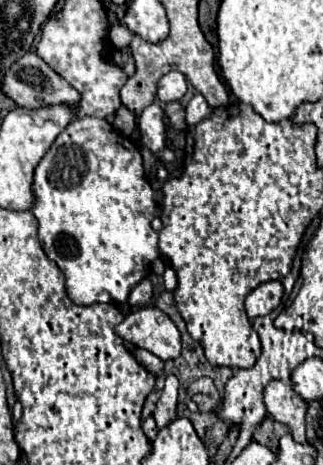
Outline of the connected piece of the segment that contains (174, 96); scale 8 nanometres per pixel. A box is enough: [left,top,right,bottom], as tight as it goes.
[157,70,187,102]

